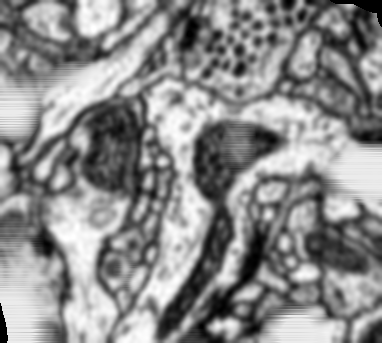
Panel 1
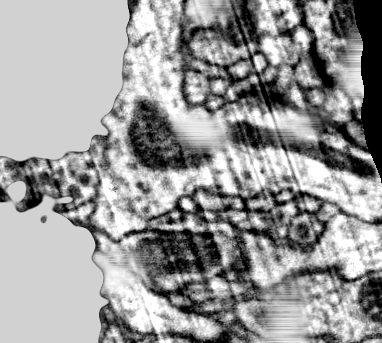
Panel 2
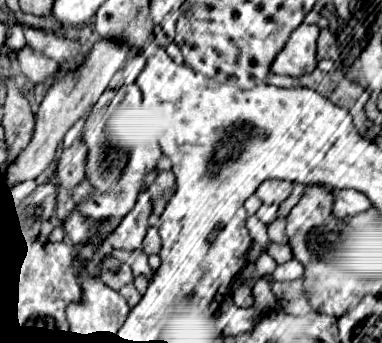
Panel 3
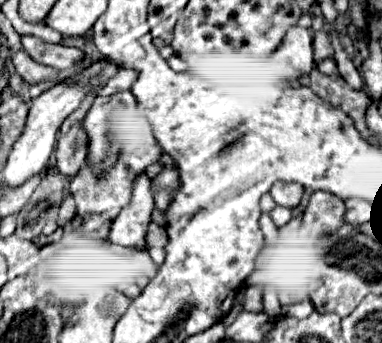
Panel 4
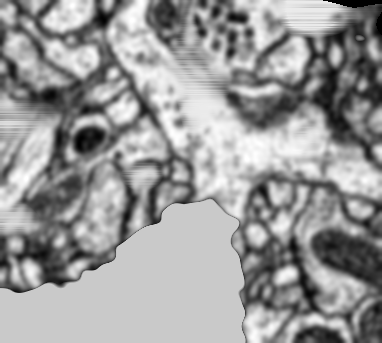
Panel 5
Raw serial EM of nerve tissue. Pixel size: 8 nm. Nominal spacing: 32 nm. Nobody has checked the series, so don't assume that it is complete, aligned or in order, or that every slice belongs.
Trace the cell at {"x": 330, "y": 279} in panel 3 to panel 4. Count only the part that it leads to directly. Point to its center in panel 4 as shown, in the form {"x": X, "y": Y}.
{"x": 344, "y": 267}

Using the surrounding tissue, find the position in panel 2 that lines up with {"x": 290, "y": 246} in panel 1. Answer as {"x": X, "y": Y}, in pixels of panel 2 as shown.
{"x": 244, "y": 61}

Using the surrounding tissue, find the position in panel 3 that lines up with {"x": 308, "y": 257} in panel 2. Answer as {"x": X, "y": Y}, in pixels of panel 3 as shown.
{"x": 90, "y": 270}

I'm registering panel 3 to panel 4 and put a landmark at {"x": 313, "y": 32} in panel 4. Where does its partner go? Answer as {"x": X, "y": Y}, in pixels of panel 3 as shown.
{"x": 315, "y": 30}

